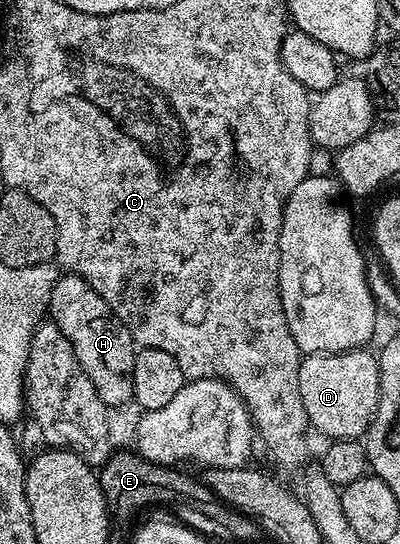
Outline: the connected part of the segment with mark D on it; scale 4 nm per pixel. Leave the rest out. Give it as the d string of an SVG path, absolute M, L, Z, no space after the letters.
M367 348L350 349L346 353L309 353L303 358L298 367L298 391L302 391L302 407L306 407L309 426L320 433L325 433L328 439L360 439L368 432L368 426L372 424L372 416L376 414L378 399L380 398L380 362L377 354L367 353Z

